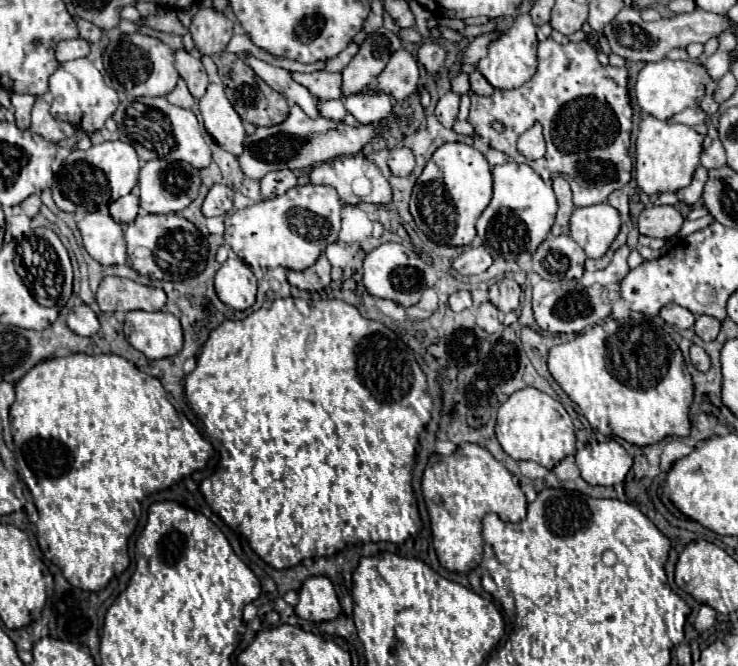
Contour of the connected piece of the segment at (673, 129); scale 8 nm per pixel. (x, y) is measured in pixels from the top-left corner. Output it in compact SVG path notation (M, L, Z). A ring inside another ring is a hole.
M645 115L639 123L639 135L635 141L635 173L639 189L651 197L655 193L677 193L687 187L699 165L703 151L701 141L703 137L687 125L669 125L667 121L657 121L655 117Z

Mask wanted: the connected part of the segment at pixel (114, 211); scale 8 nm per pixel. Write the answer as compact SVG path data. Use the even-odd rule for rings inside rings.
M135 193L119 197L117 201L111 203L109 211L111 211L111 217L117 223L131 223L137 217L137 211L139 211L139 197Z

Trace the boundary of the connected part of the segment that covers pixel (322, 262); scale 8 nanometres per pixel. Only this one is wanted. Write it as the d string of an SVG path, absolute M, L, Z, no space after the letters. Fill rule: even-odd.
M321 255L317 259L317 263L301 273L297 271L287 271L287 281L297 287L297 289L305 289L305 291L317 291L317 289L325 289L331 283L331 265L327 261L325 255Z

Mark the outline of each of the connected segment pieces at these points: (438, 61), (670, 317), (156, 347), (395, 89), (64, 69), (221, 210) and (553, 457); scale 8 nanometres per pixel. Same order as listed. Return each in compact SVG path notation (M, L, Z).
M423 43L417 53L419 63L423 63L427 75L437 73L445 61L445 49L439 43Z
M673 303L665 305L659 315L661 315L661 319L663 319L665 323L675 325L675 327L679 327L679 329L689 329L689 327L693 327L693 323L695 323L695 315L693 315L693 313L689 313L687 309L683 309L683 307L679 307L679 305L673 305Z
M129 311L125 337L147 359L171 357L183 347L181 323L167 311Z
M407 49L393 53L387 67L377 77L379 91L387 93L395 101L405 101L411 93L415 93L417 83L419 83L417 61Z
M103 41L91 46L89 55L75 61L65 61L59 65L59 69L49 77L49 91L53 95L51 101L51 113L53 117L61 121L69 121L73 127L95 133L105 125L105 121L115 113L119 107L117 91L112 87L111 77L107 75L103 67Z
M213 185L203 201L205 217L223 217L233 209L233 189L227 185Z
M529 387L531 391L517 391L513 393L513 397L509 397L499 413L497 413L497 425L495 425L495 433L497 439L503 447L503 451L513 457L515 461L535 461L547 469L553 469L561 459L565 459L567 455L575 455L575 427L571 423L569 413L563 409L563 405L559 401L555 401L553 397L549 397L543 391L535 391L535 387Z

